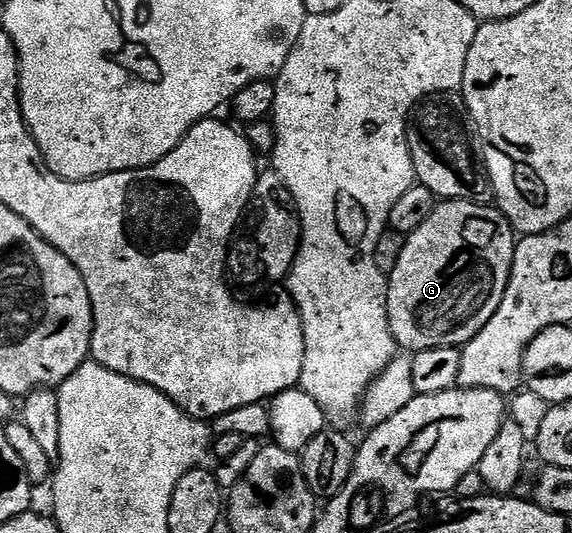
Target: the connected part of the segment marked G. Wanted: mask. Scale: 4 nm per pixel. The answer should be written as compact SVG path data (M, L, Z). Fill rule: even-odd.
M446 200L435 205L432 216L408 235L404 252L396 268L388 275L388 320L394 341L406 352L417 352L441 346L459 348L472 339L492 320L508 288L514 263L516 231L501 210L482 206L478 200Z

